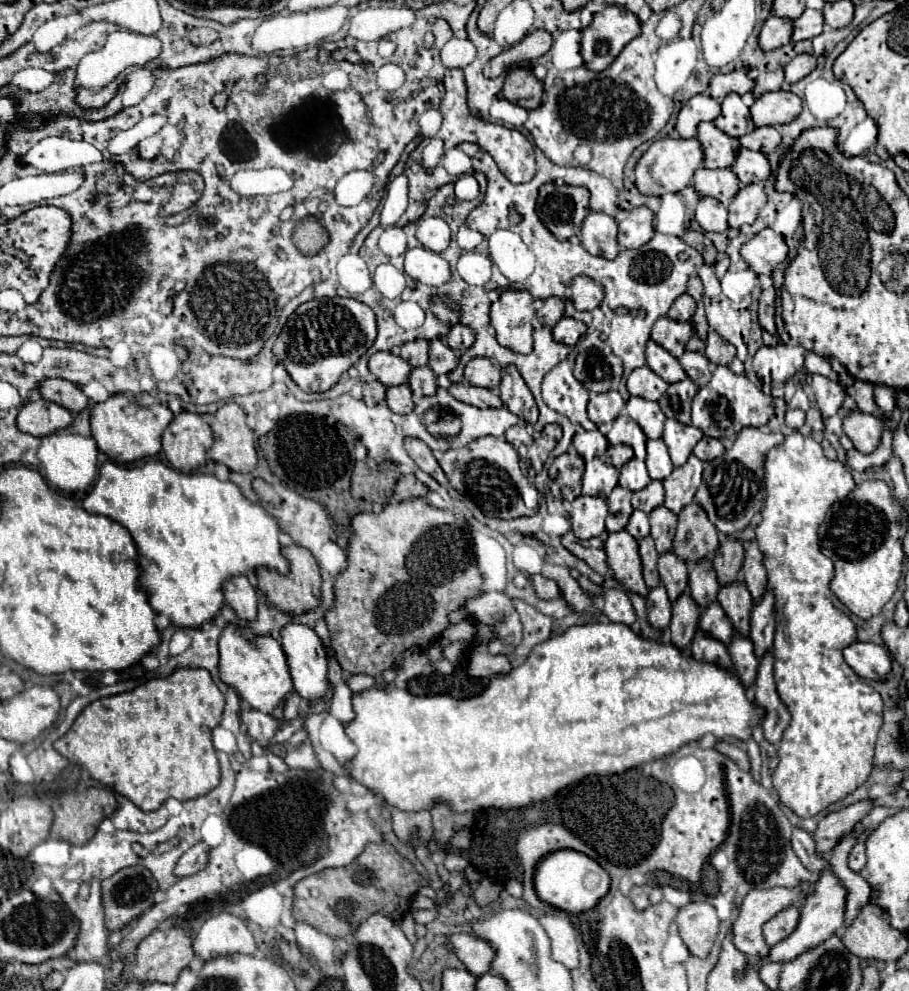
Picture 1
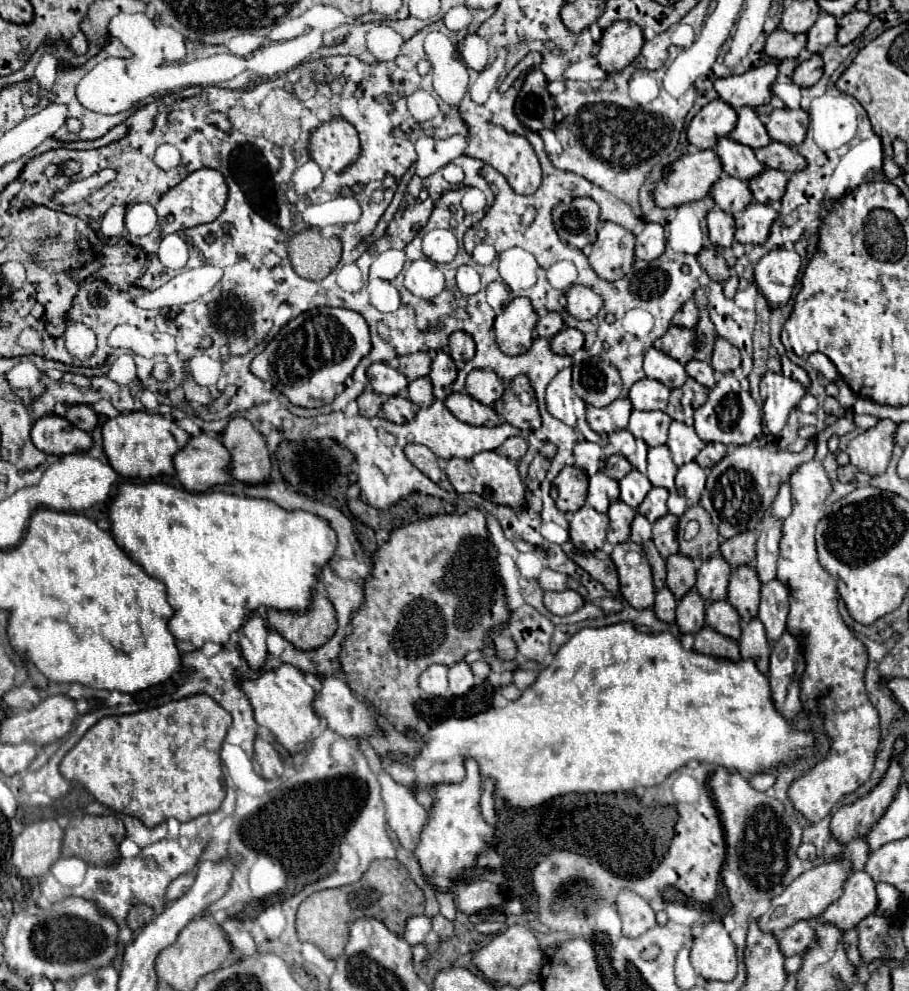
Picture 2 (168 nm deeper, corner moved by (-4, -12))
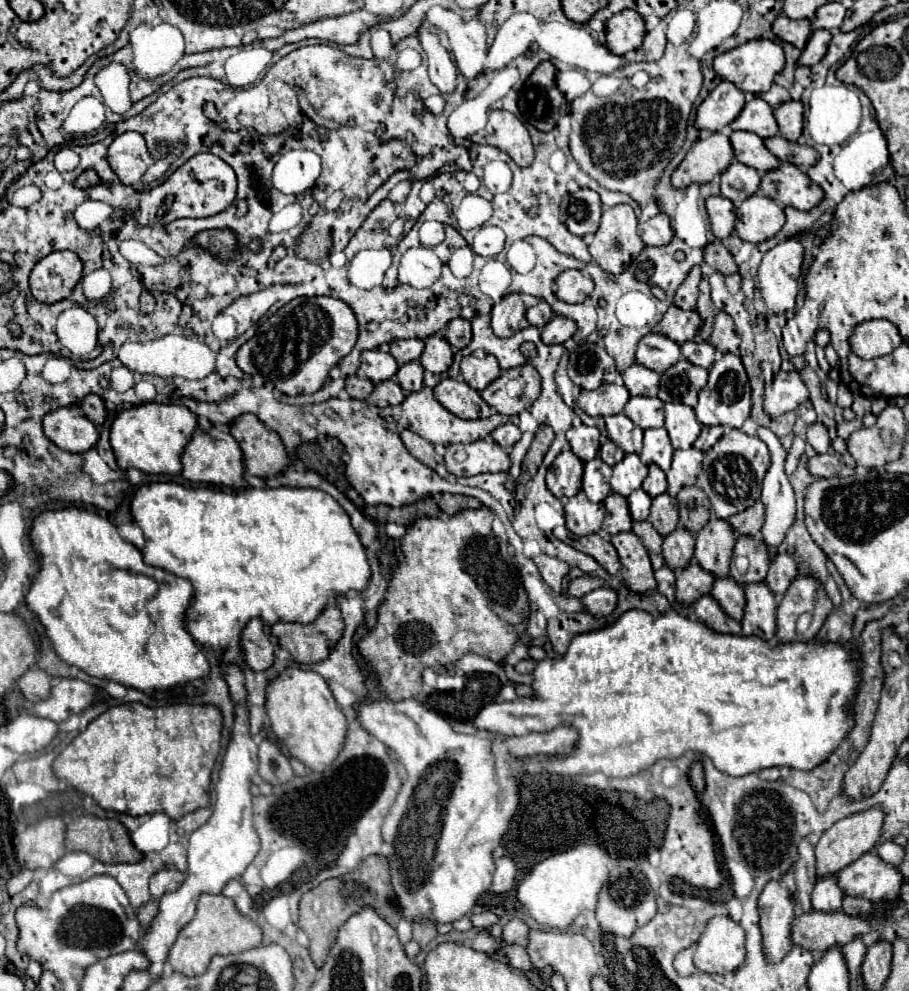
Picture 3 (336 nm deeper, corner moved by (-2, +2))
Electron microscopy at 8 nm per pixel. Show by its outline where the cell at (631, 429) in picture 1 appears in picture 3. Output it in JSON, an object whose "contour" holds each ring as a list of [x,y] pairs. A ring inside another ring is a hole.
{"contour":[[[615,414],[615,416],[607,416],[605,418],[607,424],[607,434],[609,438],[623,448],[625,454],[633,452],[639,454],[641,446],[643,446],[643,432],[637,430],[637,426],[625,416],[625,414]]]}

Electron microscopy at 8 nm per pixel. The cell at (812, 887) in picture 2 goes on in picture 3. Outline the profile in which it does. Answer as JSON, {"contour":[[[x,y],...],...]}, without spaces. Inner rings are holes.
{"contour":[[[871,806],[863,812],[851,814],[839,822],[835,822],[829,830],[823,832],[821,840],[817,842],[815,848],[815,856],[817,856],[817,874],[819,876],[827,876],[827,874],[837,874],[841,872],[847,864],[855,862],[861,854],[869,852],[875,848],[877,840],[883,834],[883,820],[885,820],[885,812],[881,806]]]}

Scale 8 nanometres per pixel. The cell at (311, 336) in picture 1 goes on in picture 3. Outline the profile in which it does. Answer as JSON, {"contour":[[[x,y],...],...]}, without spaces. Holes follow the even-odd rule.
{"contour":[[[331,296],[295,298],[257,328],[255,336],[237,350],[235,360],[243,372],[261,374],[269,386],[287,396],[313,394],[329,378],[329,370],[353,350],[357,334],[357,318],[345,302]]]}

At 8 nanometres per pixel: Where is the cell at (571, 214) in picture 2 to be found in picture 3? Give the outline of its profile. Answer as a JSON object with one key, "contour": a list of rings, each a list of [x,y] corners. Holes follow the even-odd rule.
{"contour":[[[581,188],[575,194],[563,198],[561,220],[565,222],[571,234],[577,234],[577,236],[595,234],[601,220],[599,194],[589,188]]]}

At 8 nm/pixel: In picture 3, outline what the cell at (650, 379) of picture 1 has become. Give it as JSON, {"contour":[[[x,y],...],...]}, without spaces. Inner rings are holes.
{"contour":[[[631,364],[621,376],[623,376],[623,384],[631,396],[657,396],[657,392],[659,392],[661,374],[649,370],[641,364]]]}

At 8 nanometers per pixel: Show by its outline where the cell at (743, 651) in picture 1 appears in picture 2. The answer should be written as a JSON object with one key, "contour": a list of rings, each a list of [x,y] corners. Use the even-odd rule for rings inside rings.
{"contour":[[[753,618],[743,626],[739,650],[741,650],[741,658],[753,658],[753,662],[757,662],[757,670],[761,670],[761,674],[767,674],[771,646],[767,644],[765,628],[759,618]]]}

